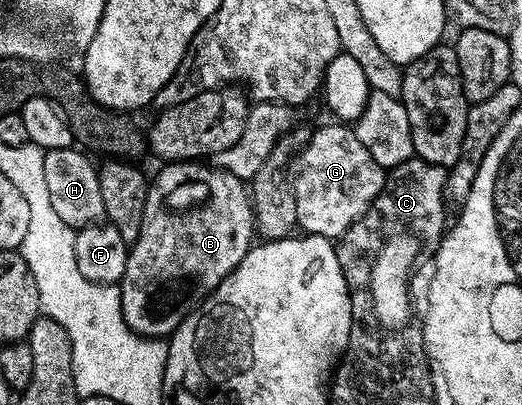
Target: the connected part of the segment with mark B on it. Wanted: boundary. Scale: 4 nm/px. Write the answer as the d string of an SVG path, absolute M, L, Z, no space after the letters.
M168 162L163 165L164 169L157 174L148 185L148 197L146 198L146 210L142 214L142 226L135 242L128 249L128 261L124 277L120 279L120 309L124 320L129 328L138 336L149 338L168 338L175 332L176 328L189 316L207 296L242 262L249 248L254 244L254 221L252 218L252 201L249 189L245 181L238 179L224 168L217 168L208 162Z

